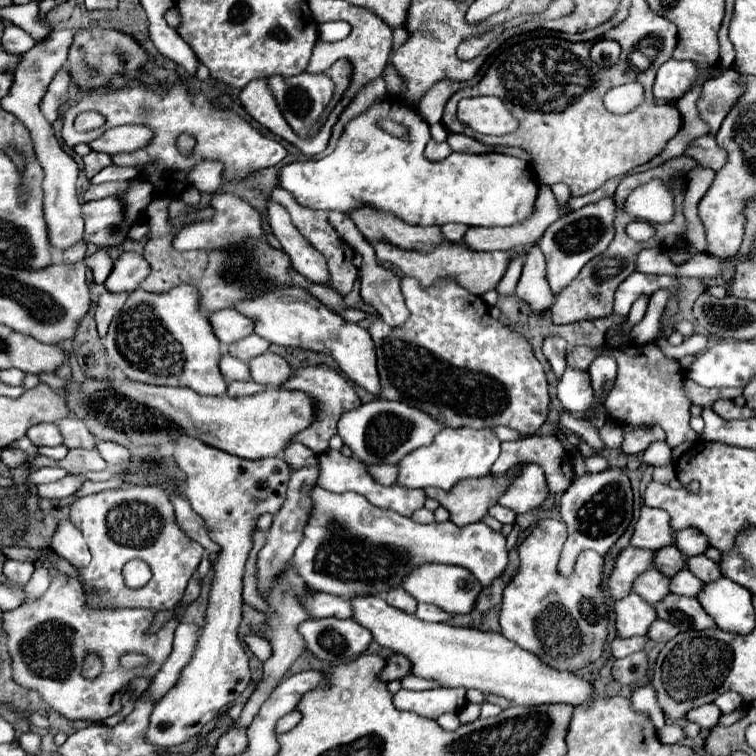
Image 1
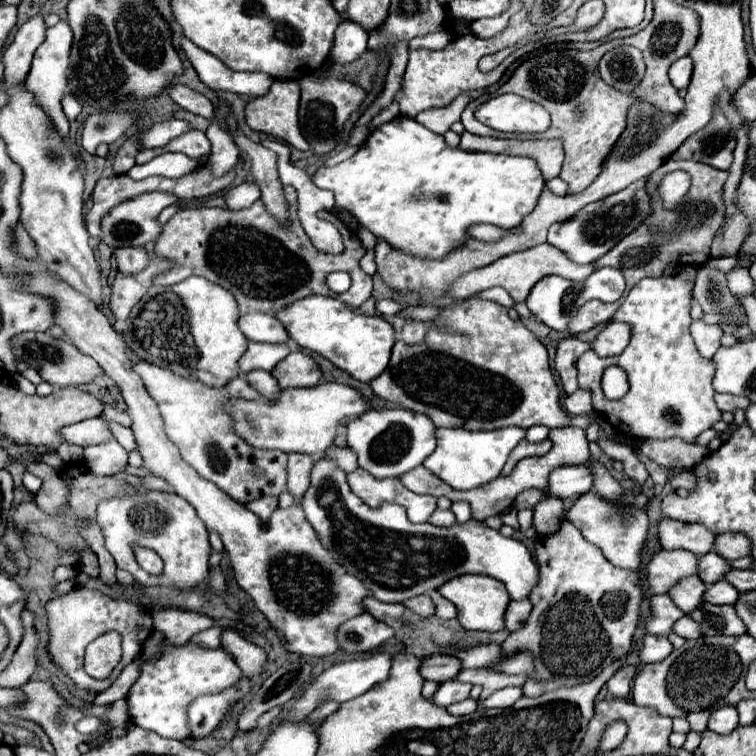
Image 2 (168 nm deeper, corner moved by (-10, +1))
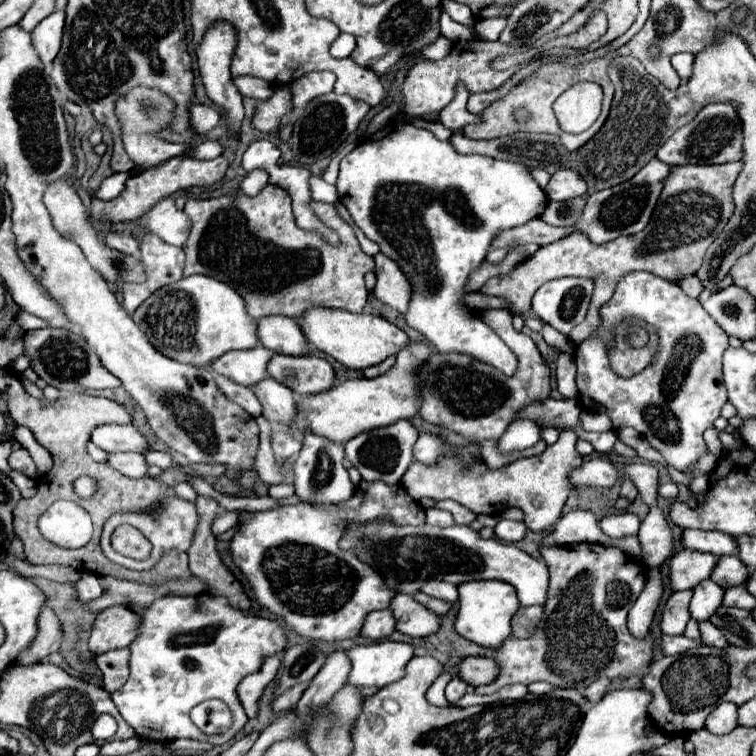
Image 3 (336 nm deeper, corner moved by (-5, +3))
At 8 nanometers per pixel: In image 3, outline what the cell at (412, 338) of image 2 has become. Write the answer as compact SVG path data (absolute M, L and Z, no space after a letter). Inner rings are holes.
M409 342L397 354L397 364L379 378L353 378L335 382L327 392L319 392L315 396L297 398L297 414L289 424L289 430L297 432L315 432L315 436L327 436L327 440L335 440L337 444L345 444L349 438L367 432L369 428L379 428L385 424L393 424L401 418L413 418L419 410L417 396L417 378L415 370L421 362L429 358L431 350L423 342Z

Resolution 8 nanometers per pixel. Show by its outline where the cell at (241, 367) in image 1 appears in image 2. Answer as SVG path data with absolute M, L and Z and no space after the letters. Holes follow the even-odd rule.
M252 370L246 374L248 384L252 384L262 396L264 400L276 400L280 396L280 384L276 382L276 378L270 372L262 372L262 370Z

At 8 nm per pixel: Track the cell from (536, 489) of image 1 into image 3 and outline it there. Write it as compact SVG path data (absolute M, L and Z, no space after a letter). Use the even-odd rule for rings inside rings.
M591 458L587 462L583 462L579 468L575 468L569 474L569 482L579 488L579 486L603 486L609 488L615 484L619 472L617 468L601 458Z

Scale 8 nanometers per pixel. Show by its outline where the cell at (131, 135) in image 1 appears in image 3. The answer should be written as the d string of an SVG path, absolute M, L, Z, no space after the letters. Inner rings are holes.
M201 104L189 106L189 124L195 134L205 136L213 126L217 126L217 122L219 122L217 110L213 110L209 106L201 106Z

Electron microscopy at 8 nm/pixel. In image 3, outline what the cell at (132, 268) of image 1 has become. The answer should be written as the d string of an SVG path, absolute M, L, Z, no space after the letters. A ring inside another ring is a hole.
M107 234L105 244L109 248L115 248L115 250L119 250L123 254L129 254L129 256L139 254L139 242L131 234Z

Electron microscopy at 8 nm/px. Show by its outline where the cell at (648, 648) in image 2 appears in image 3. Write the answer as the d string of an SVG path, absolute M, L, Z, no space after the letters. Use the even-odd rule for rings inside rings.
M661 636L661 650L663 654L681 654L693 646L701 644L701 640L689 640L685 636Z

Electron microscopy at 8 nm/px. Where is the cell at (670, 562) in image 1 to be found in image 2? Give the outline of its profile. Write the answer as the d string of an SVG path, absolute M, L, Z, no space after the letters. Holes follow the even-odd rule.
M708 552L700 556L700 578L704 578L706 584L714 584L718 580L724 580L724 576L732 570L730 562L720 556L718 552Z

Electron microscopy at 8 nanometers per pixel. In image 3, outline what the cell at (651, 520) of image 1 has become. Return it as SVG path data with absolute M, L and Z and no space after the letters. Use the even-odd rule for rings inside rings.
M683 528L681 542L689 550L697 552L709 552L715 556L725 556L735 552L735 542L725 532L713 532L713 530L691 530Z

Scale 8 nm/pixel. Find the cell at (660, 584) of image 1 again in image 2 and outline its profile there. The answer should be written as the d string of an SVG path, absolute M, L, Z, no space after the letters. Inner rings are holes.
M692 576L680 582L680 586L676 586L676 590L670 590L668 594L676 598L676 606L680 606L680 610L690 614L704 604L704 592L706 592L706 584L698 576Z

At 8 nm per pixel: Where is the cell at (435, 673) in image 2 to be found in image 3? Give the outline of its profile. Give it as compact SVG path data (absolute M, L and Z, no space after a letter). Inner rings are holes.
M469 656L457 662L455 666L457 676L461 680L465 680L467 684L479 686L479 684L487 684L489 680L493 682L497 676L497 666L491 658L477 658L477 656Z

